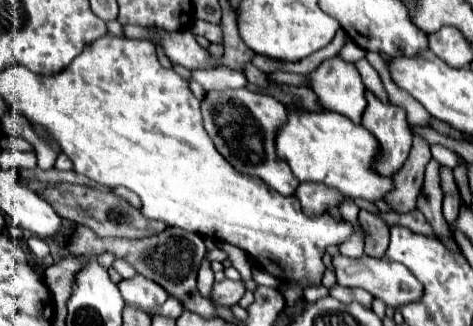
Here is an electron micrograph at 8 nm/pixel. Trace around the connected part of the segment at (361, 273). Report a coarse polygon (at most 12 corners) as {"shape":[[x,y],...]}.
{"shape":[[333,258],[341,286],[385,306],[419,302],[423,284],[387,258]]}

